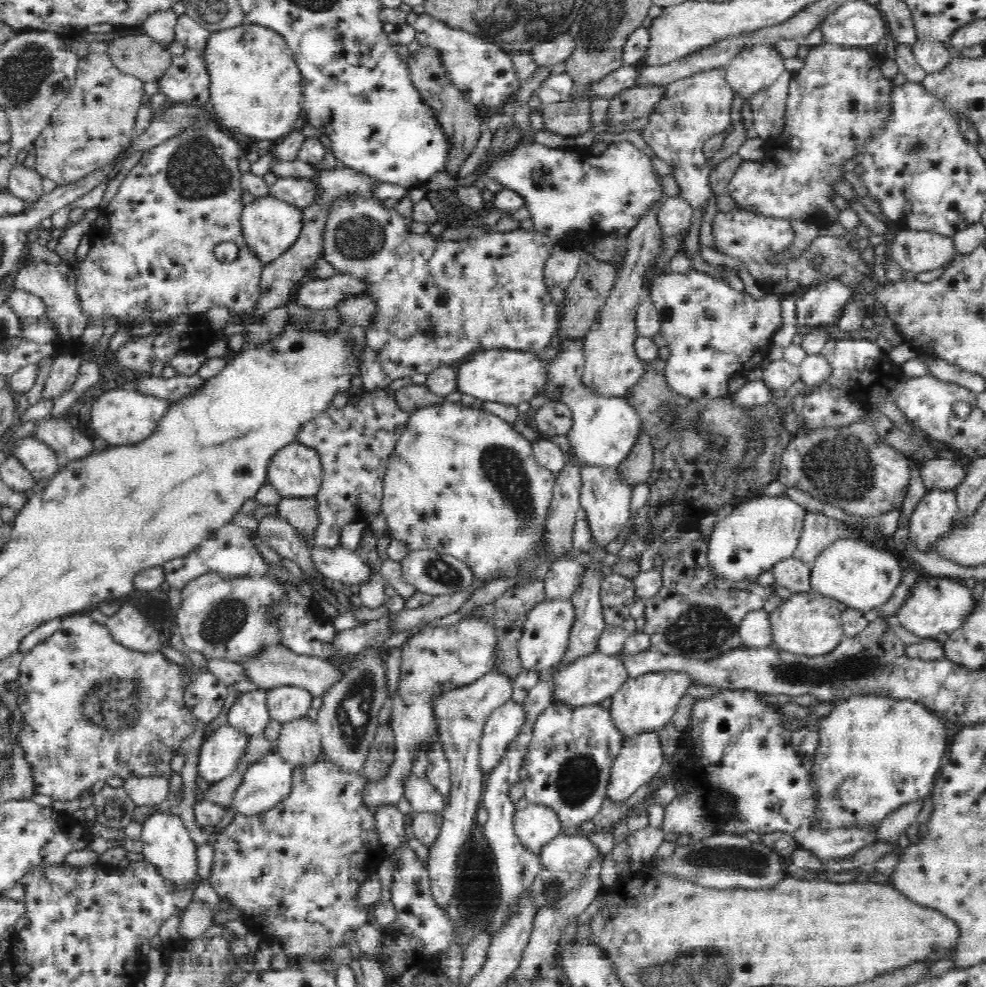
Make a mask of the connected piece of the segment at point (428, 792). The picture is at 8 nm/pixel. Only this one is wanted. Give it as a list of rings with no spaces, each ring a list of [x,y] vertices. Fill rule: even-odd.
[[[410,772],[402,782],[403,798],[410,804],[411,812],[442,812],[446,798],[442,797],[423,777]]]

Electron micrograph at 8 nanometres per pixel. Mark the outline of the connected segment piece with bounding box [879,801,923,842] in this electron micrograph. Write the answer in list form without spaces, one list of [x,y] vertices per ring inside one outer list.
[[[921,802],[906,803],[880,822],[880,841],[903,841],[904,834],[910,826],[920,822],[917,816],[922,812]]]

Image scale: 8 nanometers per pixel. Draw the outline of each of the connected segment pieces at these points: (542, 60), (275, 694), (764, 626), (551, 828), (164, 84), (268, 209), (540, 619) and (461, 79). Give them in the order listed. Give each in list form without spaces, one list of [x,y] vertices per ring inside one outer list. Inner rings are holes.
[[[566,32],[561,37],[555,38],[554,42],[535,44],[529,49],[539,66],[554,66],[554,64],[570,60],[576,52],[576,45],[576,39],[569,32]]]
[[[280,687],[267,691],[267,707],[271,718],[280,724],[308,718],[312,693],[296,687]]]
[[[762,608],[749,612],[740,623],[738,634],[744,647],[766,648],[772,644],[770,615]]]
[[[528,805],[524,810],[516,812],[514,822],[520,840],[536,853],[563,832],[557,815],[542,805]]]
[[[185,50],[181,56],[173,56],[170,68],[158,81],[160,91],[173,102],[188,102],[190,104],[204,104],[211,100],[210,85],[212,78],[209,73],[209,56],[206,50]]]
[[[271,196],[261,201],[255,200],[243,208],[240,232],[246,243],[248,254],[251,254],[251,257],[255,258],[263,268],[273,265],[278,258],[282,258],[282,254],[290,250],[298,240],[302,228],[302,213],[299,210]]]
[[[571,597],[546,598],[536,602],[526,614],[526,620],[522,622],[522,634],[517,644],[524,668],[540,673],[561,664],[568,653],[576,624],[577,607]]]
[[[426,13],[414,16],[408,15],[408,24],[414,28],[416,44],[419,50],[432,50],[439,57],[446,80],[462,95],[462,100],[474,108],[491,106],[502,110],[510,100],[510,94],[516,92],[521,79],[514,68],[513,50],[505,49],[497,43],[486,42],[486,39],[467,33],[466,31],[451,29],[426,16]]]

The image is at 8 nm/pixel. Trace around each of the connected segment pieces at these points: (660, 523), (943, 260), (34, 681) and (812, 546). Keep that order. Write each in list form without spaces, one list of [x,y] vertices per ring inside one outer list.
[[[659,357],[646,363],[638,384],[624,396],[641,417],[641,434],[648,437],[653,452],[653,469],[647,480],[650,493],[645,534],[640,537],[642,542],[649,545],[656,542],[656,538],[660,538],[676,518],[684,518],[684,533],[696,531],[699,520],[714,514],[722,506],[732,506],[734,509],[755,498],[765,497],[760,490],[779,480],[782,455],[797,434],[786,428],[786,414],[790,414],[786,404],[791,403],[789,400],[778,406],[768,403],[755,407],[739,405],[738,399],[730,395],[713,400],[683,397],[668,384],[665,366],[666,361]]]
[[[899,231],[891,246],[893,259],[905,272],[916,275],[944,268],[957,257],[953,237],[938,233]]]
[[[78,614],[64,617],[63,627],[58,632],[55,632],[35,649],[25,653],[17,678],[20,685],[16,705],[18,705],[18,716],[22,717],[22,727],[18,731],[17,744],[23,750],[23,757],[31,769],[30,778],[34,781],[35,794],[46,796],[52,801],[67,803],[78,799],[84,791],[90,789],[96,782],[106,781],[107,778],[121,778],[125,782],[130,778],[164,778],[165,782],[170,783],[172,774],[174,774],[171,768],[172,759],[180,752],[182,742],[190,739],[196,726],[198,726],[199,718],[190,712],[188,704],[186,704],[187,690],[193,685],[195,678],[196,673],[192,673],[188,667],[168,661],[162,650],[143,653],[118,644],[110,636],[110,631],[105,625],[96,623],[90,615]]]
[[[808,511],[804,517],[803,530],[792,557],[800,563],[812,566],[827,546],[840,538],[859,538],[852,535],[844,522],[829,519],[824,515]]]

